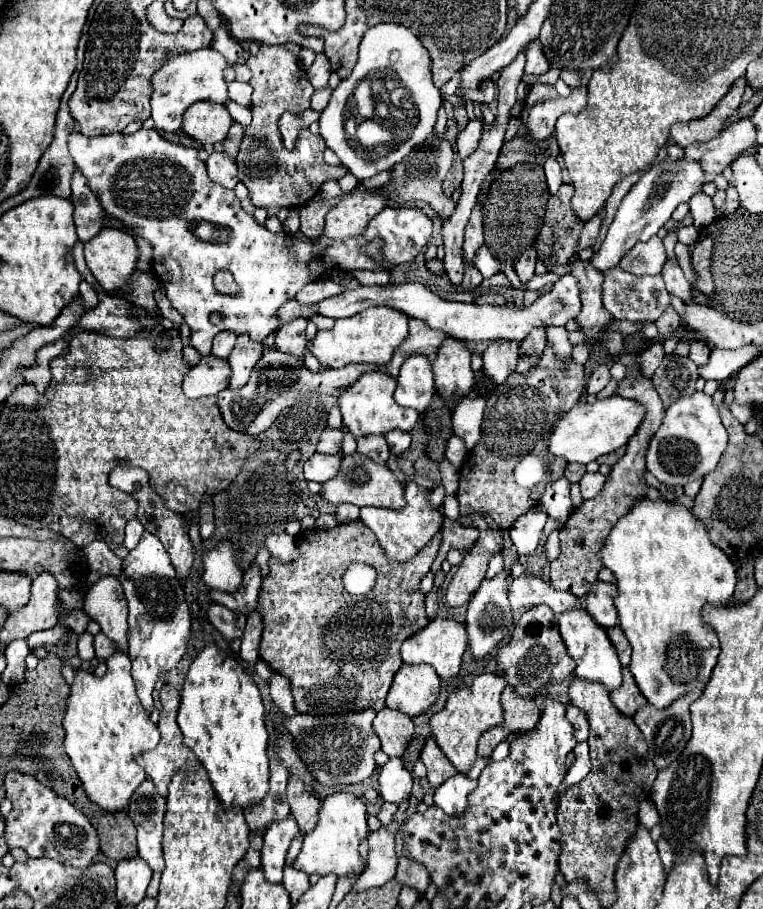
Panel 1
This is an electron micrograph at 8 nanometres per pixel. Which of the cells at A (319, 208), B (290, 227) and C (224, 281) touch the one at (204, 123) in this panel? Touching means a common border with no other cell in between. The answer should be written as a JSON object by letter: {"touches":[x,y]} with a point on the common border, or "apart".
{"A":"apart","B":"apart","C":"apart"}

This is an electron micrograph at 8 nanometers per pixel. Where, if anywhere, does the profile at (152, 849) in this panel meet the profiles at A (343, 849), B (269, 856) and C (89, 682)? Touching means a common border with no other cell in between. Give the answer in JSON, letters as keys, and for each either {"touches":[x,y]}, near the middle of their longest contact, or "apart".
{"A":"apart","B":"apart","C":{"touches":[133,792]}}

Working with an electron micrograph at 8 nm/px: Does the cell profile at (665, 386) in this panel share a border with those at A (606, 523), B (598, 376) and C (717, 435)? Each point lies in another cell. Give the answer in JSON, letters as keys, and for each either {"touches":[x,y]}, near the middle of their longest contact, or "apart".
{"A":{"touches":[657,393]},"B":"apart","C":{"touches":[678,397]}}

